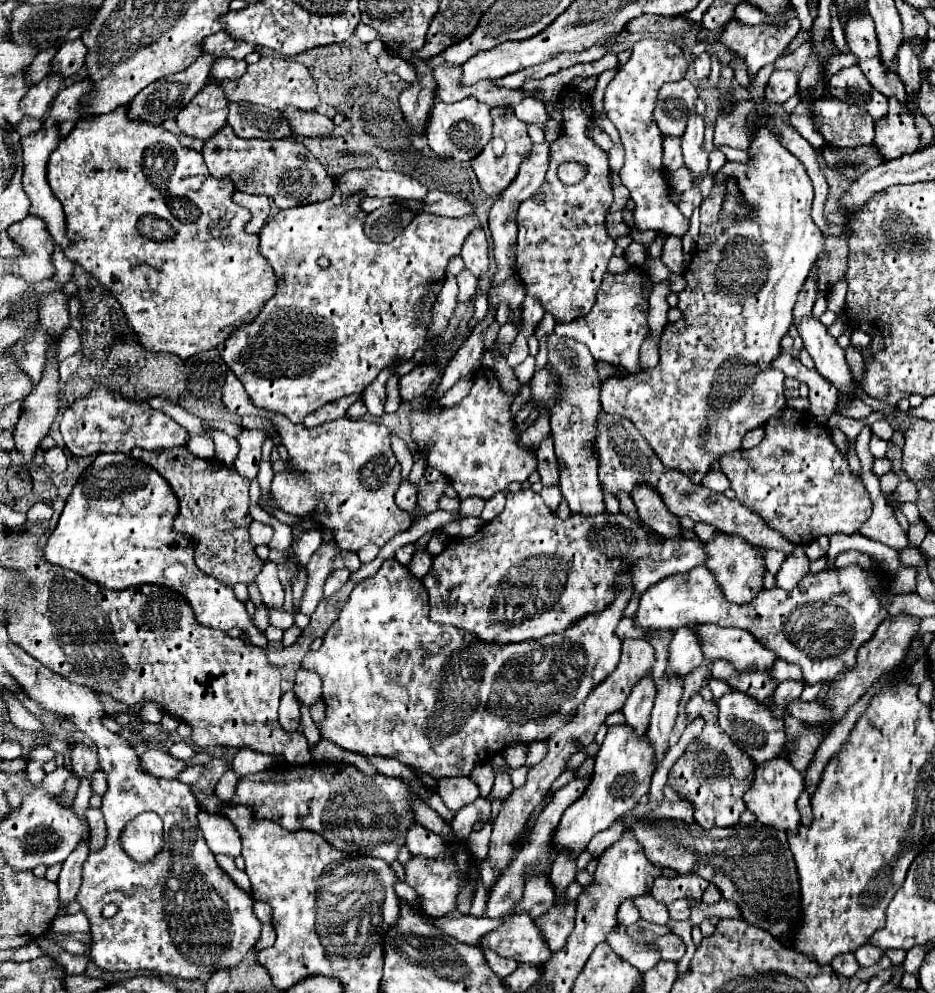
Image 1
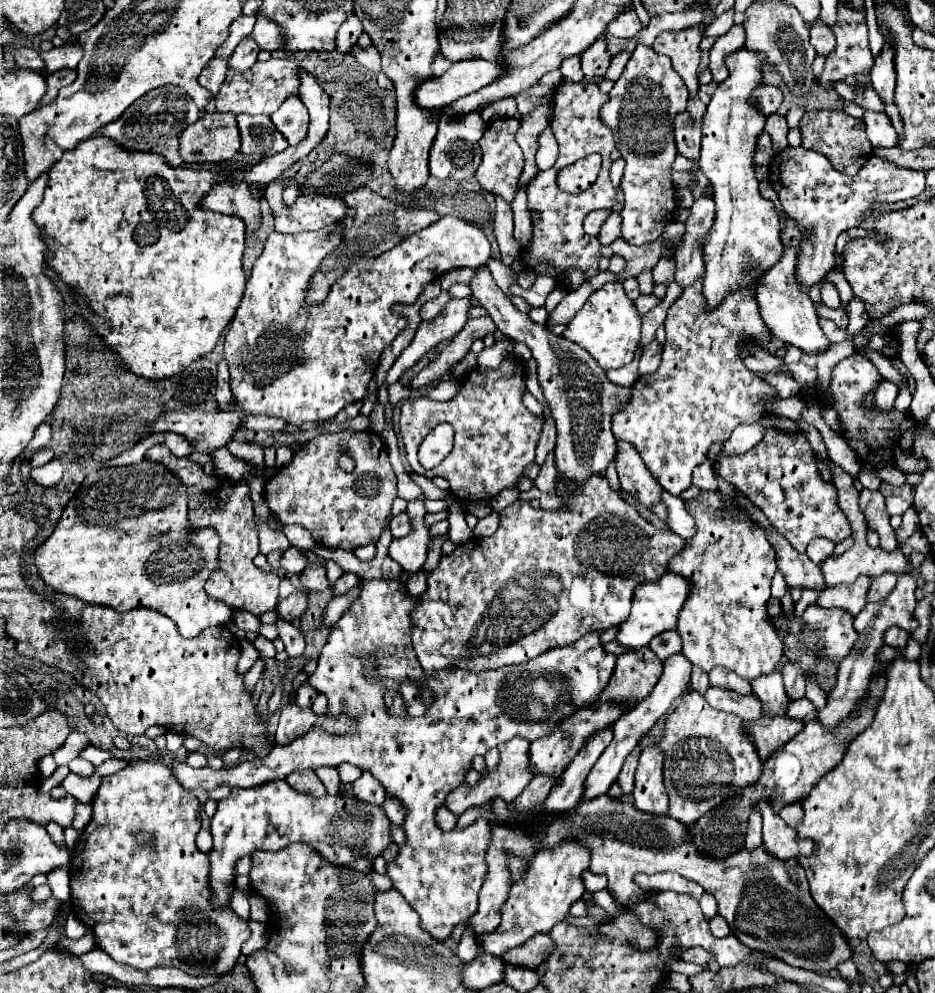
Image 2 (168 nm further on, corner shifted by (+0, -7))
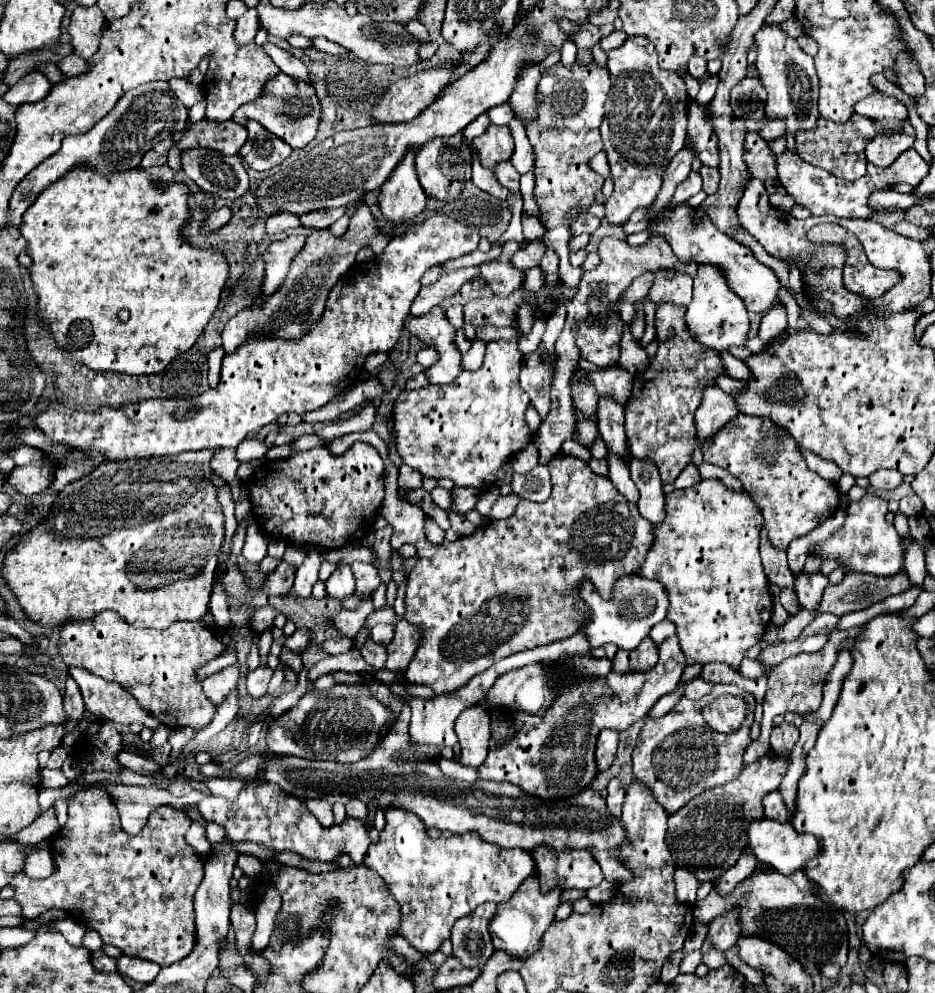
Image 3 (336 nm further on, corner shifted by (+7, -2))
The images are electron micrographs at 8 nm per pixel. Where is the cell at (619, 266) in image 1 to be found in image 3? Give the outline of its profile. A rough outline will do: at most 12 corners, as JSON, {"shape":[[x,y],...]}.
{"shape":[[534,322],[532,332],[520,340],[524,356],[538,350],[546,322]]}

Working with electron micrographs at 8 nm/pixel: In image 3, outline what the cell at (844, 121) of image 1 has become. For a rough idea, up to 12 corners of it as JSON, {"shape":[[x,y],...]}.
{"shape":[[860,114],[798,132],[804,162],[842,180],[866,174],[878,126]]}

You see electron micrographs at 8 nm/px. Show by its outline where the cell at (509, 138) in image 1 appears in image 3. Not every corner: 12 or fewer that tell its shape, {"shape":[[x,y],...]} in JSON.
{"shape":[[488,126],[472,144],[484,168],[510,160],[514,142],[508,126]]}

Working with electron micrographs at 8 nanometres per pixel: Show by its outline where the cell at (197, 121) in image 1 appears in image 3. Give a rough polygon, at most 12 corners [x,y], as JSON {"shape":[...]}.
{"shape":[[200,120],[174,142],[168,166],[180,170],[180,152],[206,146],[238,154],[248,134],[230,122]]}

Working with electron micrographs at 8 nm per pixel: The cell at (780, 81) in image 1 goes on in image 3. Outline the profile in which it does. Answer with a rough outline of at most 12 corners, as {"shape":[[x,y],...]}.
{"shape":[[744,78],[730,92],[734,114],[764,112],[766,90],[758,78]]}

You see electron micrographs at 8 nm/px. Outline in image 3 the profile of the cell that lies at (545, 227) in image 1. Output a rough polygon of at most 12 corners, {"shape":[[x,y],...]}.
{"shape":[[558,62],[538,82],[534,196],[544,226],[588,210],[604,178],[608,68]]}

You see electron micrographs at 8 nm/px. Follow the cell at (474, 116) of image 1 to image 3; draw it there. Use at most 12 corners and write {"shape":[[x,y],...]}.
{"shape":[[462,132],[416,156],[428,198],[456,202],[472,174]]}

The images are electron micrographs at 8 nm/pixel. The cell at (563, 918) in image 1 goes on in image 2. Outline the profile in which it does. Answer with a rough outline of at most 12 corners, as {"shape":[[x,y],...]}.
{"shape":[[535,935],[525,947],[509,949],[507,963],[539,967],[553,953],[553,939]]}

